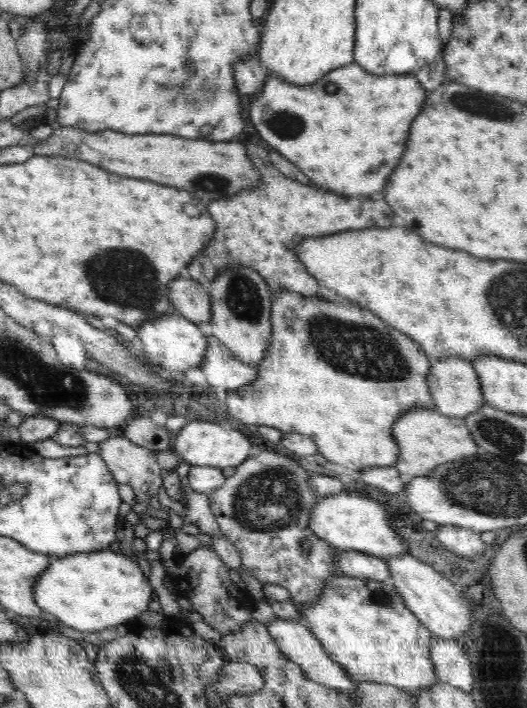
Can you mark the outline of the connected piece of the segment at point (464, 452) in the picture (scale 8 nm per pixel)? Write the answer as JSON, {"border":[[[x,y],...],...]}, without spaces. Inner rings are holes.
{"border":[[[412,408],[406,410],[394,424],[392,435],[400,447],[400,456],[394,466],[404,475],[428,476],[440,464],[460,460],[464,456],[478,454],[480,448],[474,443],[470,429],[462,417],[446,416],[436,408]]]}

